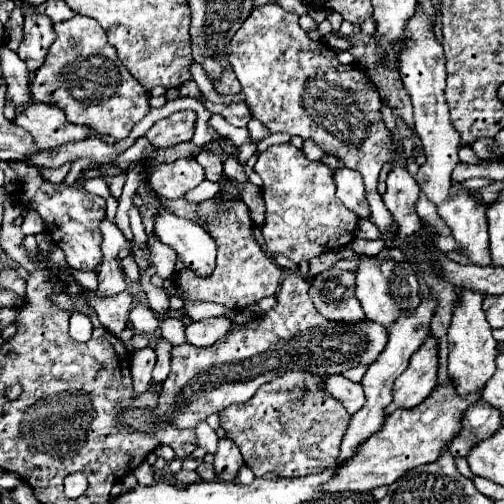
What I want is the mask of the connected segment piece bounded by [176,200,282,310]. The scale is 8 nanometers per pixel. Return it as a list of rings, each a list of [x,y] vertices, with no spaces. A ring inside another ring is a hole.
[[[206,200],[198,204],[198,216],[206,220],[204,228],[218,246],[218,258],[216,258],[216,270],[208,278],[200,278],[192,270],[184,270],[176,274],[176,280],[182,284],[186,298],[190,302],[216,302],[226,308],[244,310],[248,304],[254,304],[266,296],[274,296],[280,286],[282,270],[272,258],[264,254],[260,244],[254,240],[252,220],[248,216],[246,204],[232,202],[230,210],[224,212],[216,206],[216,202]]]

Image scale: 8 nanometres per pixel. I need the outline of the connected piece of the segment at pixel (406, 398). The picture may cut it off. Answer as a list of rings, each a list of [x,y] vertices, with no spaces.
[[[432,334],[424,344],[412,354],[408,368],[394,382],[394,402],[388,406],[388,412],[398,408],[414,408],[426,400],[436,386],[438,374],[438,344]]]

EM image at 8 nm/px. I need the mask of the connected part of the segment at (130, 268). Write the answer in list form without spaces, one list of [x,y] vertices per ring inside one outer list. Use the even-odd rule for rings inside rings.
[[[134,258],[120,260],[120,264],[122,264],[122,272],[124,272],[130,280],[138,280],[138,276],[140,276],[140,268],[138,268],[138,264],[134,262]]]

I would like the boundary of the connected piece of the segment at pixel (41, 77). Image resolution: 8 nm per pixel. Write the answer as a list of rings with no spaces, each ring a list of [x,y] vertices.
[[[82,14],[56,22],[56,40],[50,46],[46,62],[32,78],[32,98],[36,102],[58,106],[66,112],[70,124],[86,124],[100,136],[122,140],[148,112],[150,94],[122,66],[116,50],[108,44],[104,28]]]

